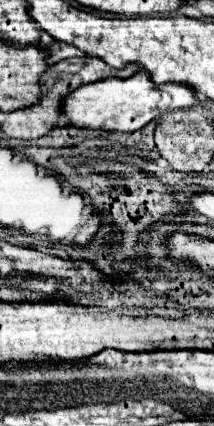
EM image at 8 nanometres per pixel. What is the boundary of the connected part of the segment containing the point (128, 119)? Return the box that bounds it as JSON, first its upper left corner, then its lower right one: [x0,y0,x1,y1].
[63,71,197,133]

